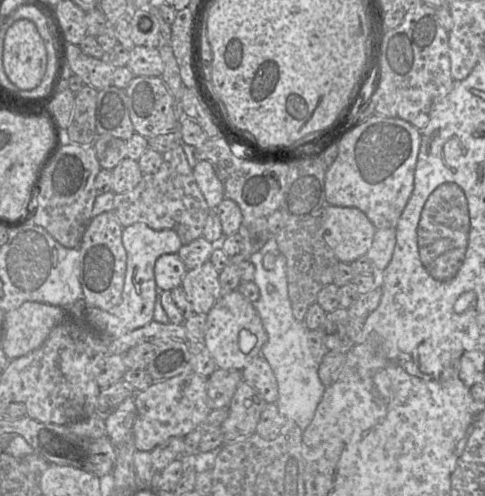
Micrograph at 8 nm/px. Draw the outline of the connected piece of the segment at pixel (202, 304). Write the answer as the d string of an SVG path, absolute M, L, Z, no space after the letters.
M210 260L188 270L182 278L181 287L197 314L207 314L221 297L219 271Z

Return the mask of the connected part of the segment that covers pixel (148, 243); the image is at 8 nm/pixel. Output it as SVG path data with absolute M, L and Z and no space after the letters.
M145 223L124 227L122 243L126 251L126 274L120 303L112 310L84 306L85 323L100 336L117 338L153 321L157 285L154 277L156 260L164 254L175 254L183 245L178 234L171 229L154 230Z

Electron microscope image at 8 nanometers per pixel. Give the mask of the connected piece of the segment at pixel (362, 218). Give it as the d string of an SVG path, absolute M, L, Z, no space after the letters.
M326 205L321 224L325 242L344 263L366 255L377 230L365 213L354 207Z

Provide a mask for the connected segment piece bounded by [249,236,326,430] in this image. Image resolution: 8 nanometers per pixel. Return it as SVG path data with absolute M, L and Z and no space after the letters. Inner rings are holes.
M273 236L249 258L255 267L253 282L258 286L260 292L254 307L259 313L267 333L267 342L260 355L268 361L276 377L278 384L276 405L280 413L286 419L295 421L301 430L305 430L314 417L326 386L323 385L318 375L320 361L313 356L309 347L308 329L293 316L288 296L286 260L275 248L278 246ZM268 252L275 253L277 256L275 266L271 270L267 270L263 266L263 258Z

